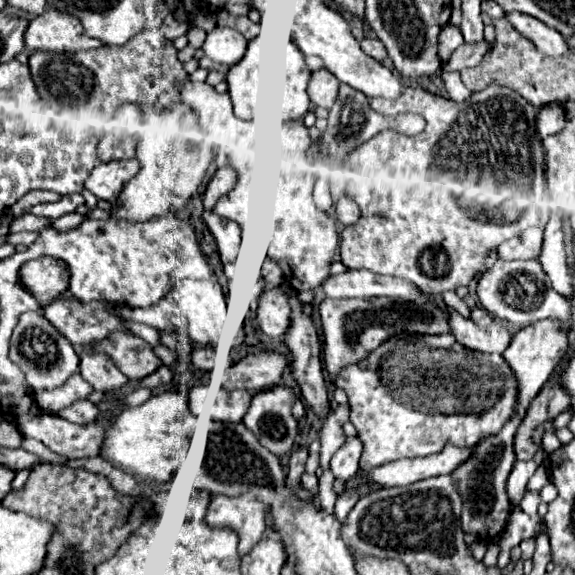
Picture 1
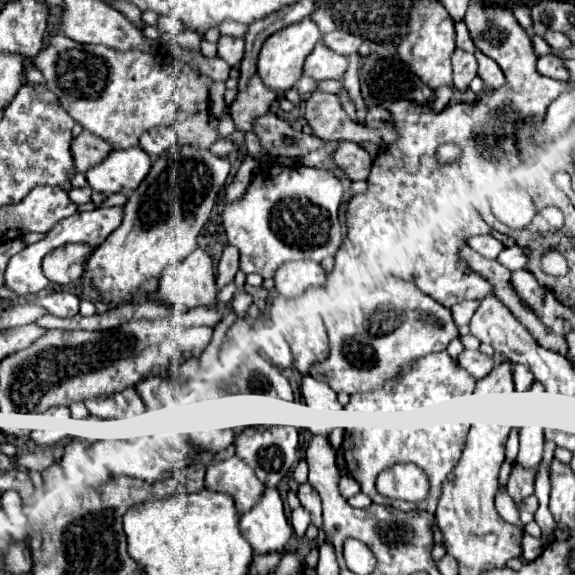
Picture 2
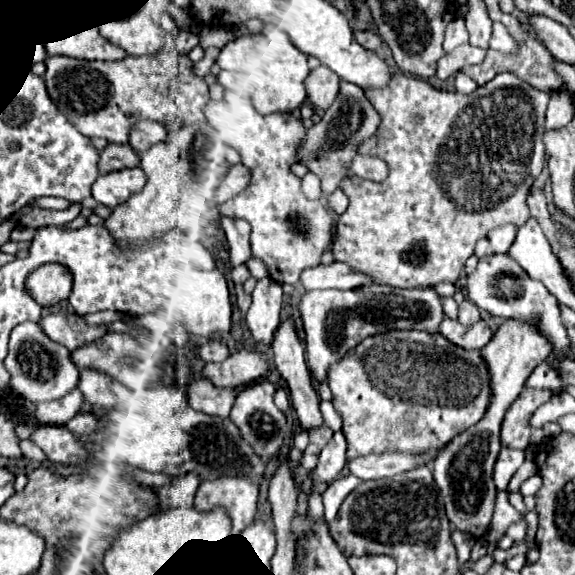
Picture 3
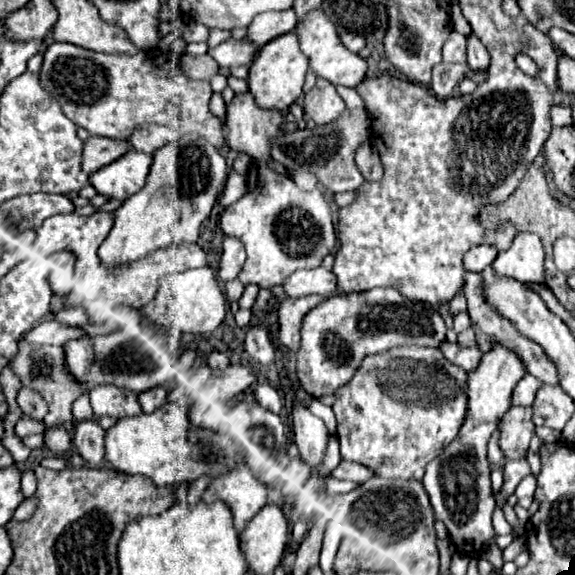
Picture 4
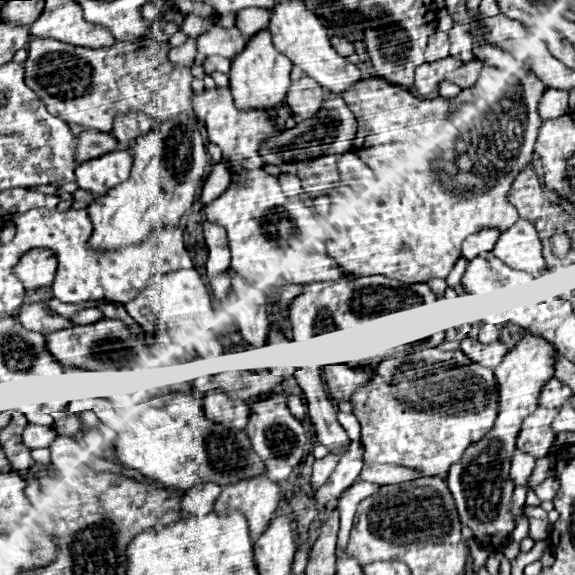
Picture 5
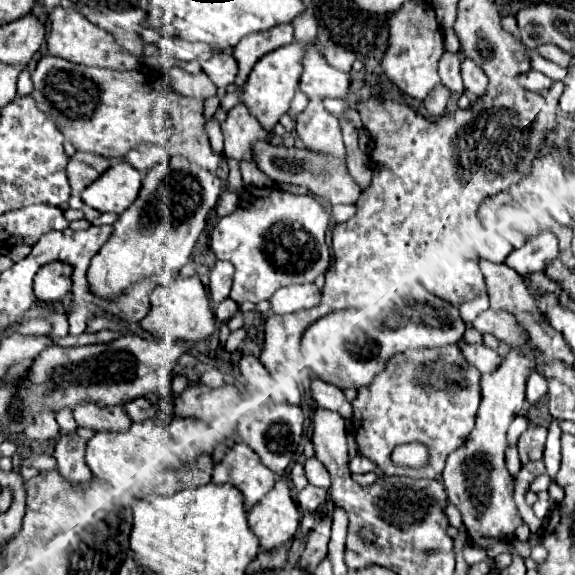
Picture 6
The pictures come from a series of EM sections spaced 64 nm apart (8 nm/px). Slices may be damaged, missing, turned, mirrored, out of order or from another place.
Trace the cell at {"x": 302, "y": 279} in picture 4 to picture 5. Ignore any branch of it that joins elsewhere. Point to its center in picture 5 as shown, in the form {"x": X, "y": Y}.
{"x": 316, "y": 268}

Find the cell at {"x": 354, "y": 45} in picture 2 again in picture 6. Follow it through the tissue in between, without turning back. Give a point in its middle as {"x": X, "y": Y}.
{"x": 336, "y": 56}

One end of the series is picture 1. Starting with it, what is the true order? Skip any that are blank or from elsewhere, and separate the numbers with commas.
1, 3, 5, 4, 6, 2

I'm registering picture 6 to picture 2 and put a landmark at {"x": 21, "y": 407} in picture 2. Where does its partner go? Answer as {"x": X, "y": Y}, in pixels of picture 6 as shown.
{"x": 12, "y": 421}

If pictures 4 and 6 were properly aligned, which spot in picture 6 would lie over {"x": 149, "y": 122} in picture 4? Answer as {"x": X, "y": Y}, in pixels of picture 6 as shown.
{"x": 140, "y": 136}

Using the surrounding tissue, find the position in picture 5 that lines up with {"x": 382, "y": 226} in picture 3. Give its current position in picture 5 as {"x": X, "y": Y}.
{"x": 370, "y": 218}

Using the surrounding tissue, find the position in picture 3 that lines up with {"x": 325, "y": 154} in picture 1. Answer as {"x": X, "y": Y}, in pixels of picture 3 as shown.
{"x": 325, "y": 144}

